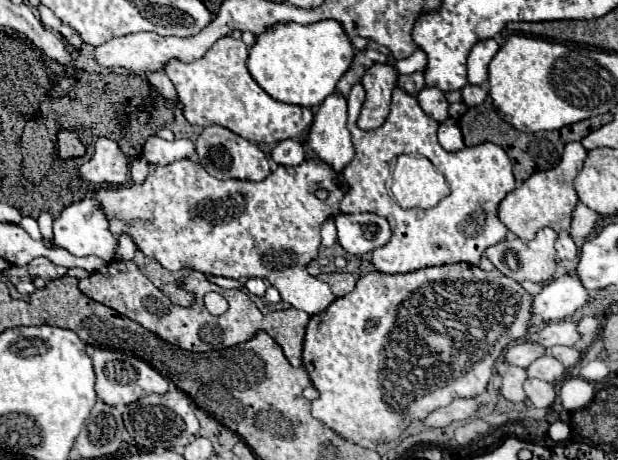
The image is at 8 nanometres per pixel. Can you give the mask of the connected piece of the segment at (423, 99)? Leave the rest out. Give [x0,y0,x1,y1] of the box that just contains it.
[417,86,449,122]

